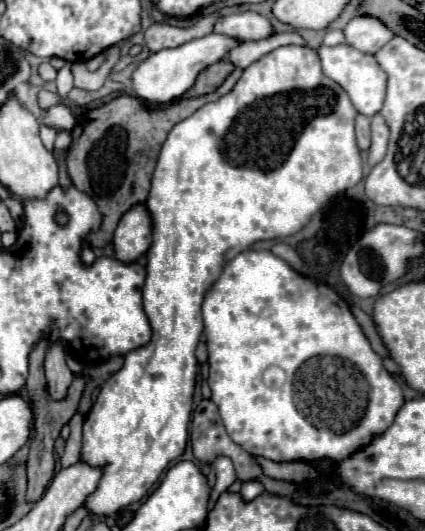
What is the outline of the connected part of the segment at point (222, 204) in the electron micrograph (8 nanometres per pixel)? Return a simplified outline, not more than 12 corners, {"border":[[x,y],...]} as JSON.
{"border":[[288,44],[170,130],[154,334],[84,420],[92,514],[184,452],[206,292],[362,180],[356,114]]}

